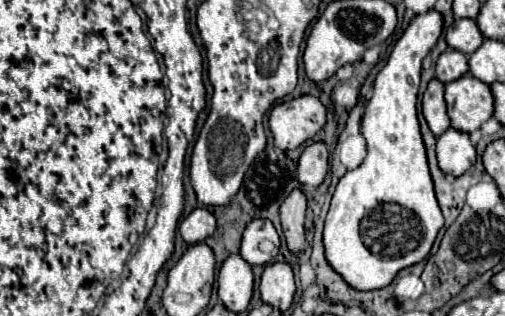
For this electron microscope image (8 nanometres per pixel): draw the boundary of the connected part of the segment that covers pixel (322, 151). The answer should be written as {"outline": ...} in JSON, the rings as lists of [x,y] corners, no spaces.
{"outline":[[[312,143],[304,149],[298,161],[298,181],[302,185],[318,187],[328,175],[328,149],[324,143]]]}

